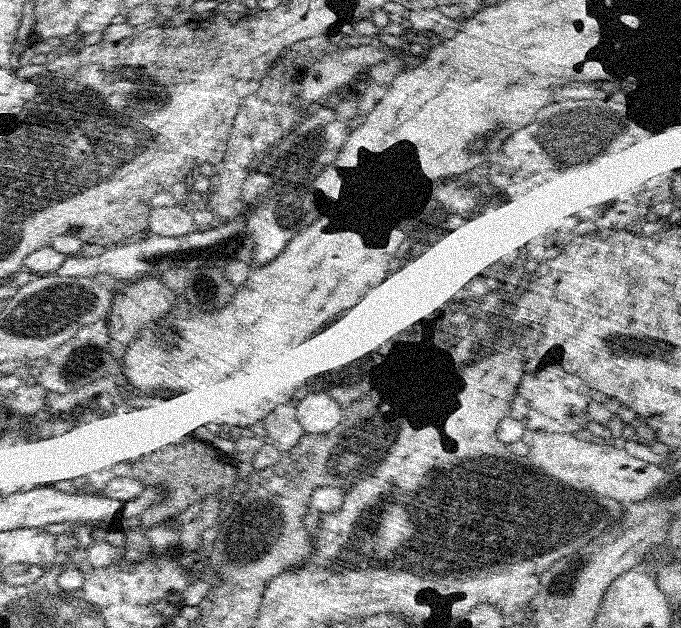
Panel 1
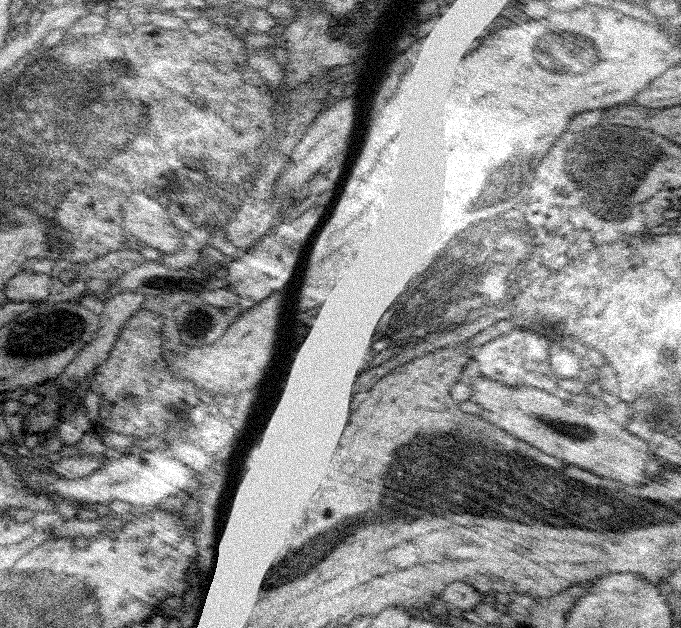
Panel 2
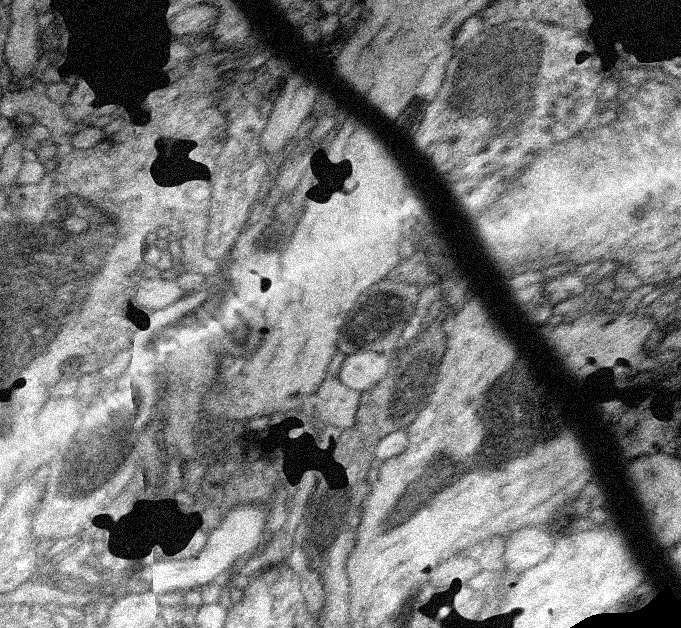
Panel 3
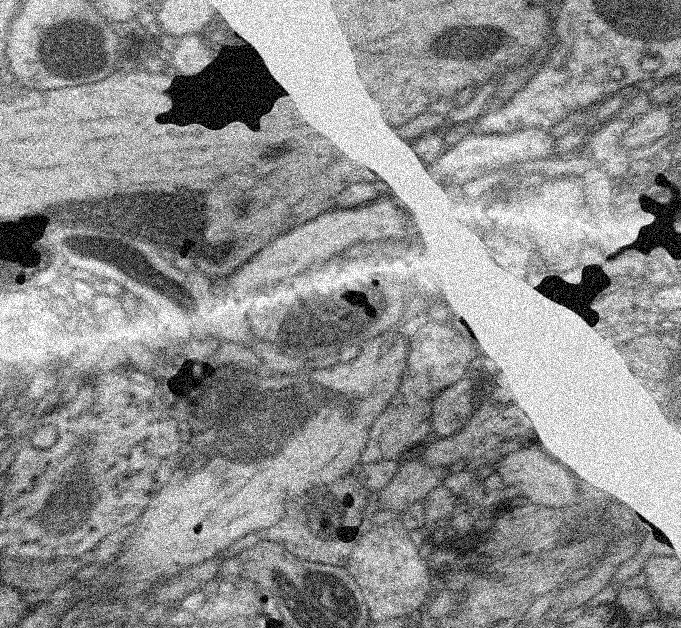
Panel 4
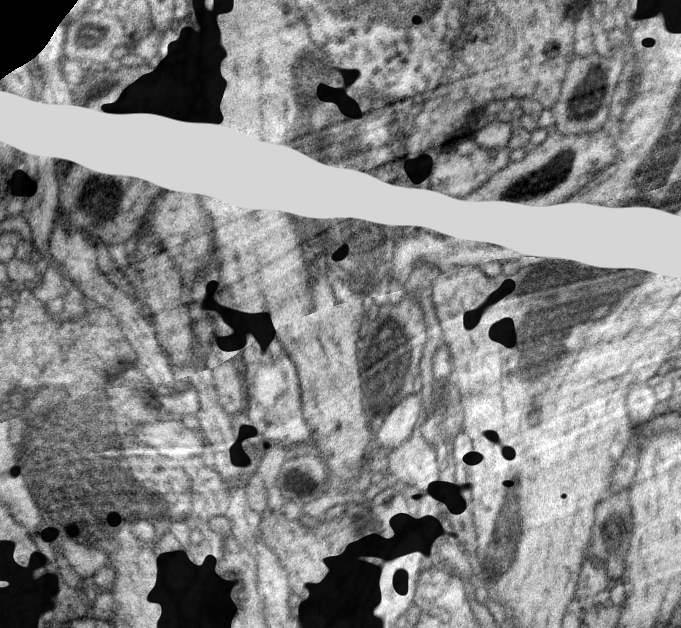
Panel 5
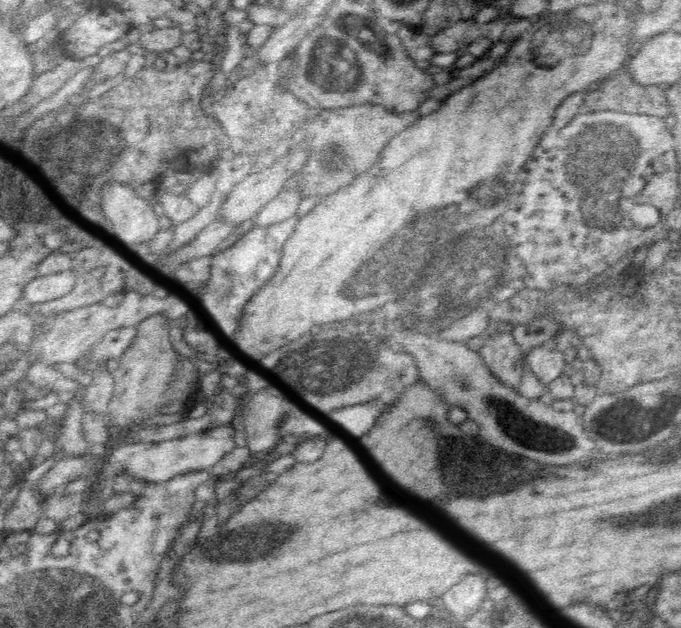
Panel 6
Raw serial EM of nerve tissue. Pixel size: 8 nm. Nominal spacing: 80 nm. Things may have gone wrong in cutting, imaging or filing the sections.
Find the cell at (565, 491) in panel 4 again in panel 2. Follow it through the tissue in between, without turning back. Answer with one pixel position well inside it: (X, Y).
(149, 223)

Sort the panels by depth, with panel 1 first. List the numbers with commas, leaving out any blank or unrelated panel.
1, 3, 2, 5, 6, 4

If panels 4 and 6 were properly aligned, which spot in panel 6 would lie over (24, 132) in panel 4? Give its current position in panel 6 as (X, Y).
(596, 560)

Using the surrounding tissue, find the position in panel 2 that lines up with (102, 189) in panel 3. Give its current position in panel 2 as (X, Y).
(164, 71)

